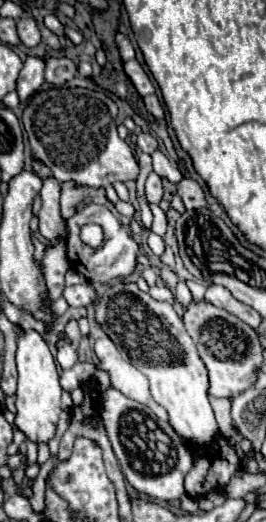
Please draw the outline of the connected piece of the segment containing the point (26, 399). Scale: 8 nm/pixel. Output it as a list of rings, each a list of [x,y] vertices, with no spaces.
[[[22,331],[18,335],[18,351],[16,351],[16,365],[18,365],[18,391],[16,391],[16,427],[26,433],[28,439],[40,443],[50,441],[56,423],[60,417],[60,381],[58,381],[58,365],[38,331]]]

